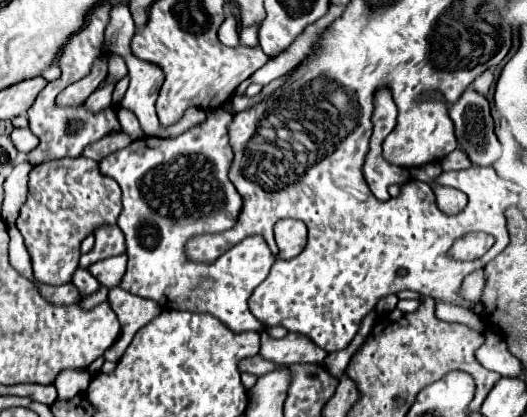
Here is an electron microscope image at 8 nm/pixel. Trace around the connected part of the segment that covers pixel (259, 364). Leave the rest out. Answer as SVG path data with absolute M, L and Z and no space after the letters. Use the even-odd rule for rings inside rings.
M255 355L253 359L243 359L239 371L247 371L247 373L253 373L253 375L261 377L261 375L273 371L273 363L267 361L267 359L261 359L259 355Z

